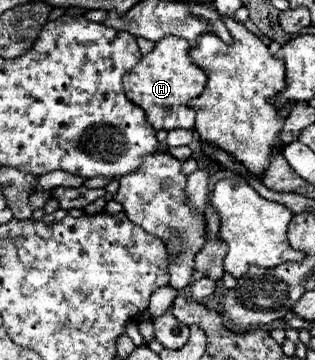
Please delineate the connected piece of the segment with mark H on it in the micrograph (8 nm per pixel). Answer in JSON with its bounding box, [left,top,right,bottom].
[124,36,206,130]

